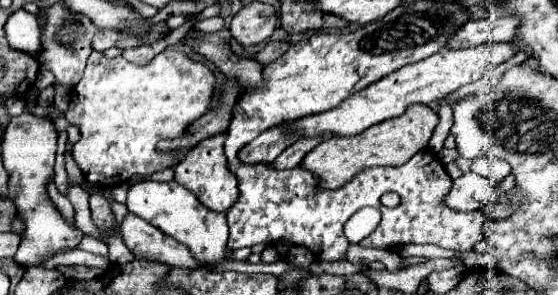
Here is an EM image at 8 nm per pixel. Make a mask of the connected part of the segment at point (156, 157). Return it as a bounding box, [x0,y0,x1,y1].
[66,49,214,187]

